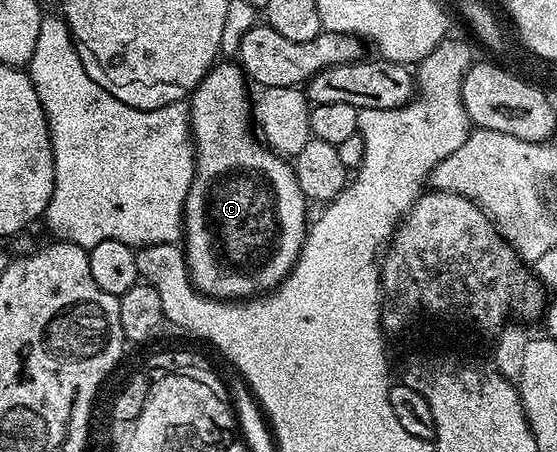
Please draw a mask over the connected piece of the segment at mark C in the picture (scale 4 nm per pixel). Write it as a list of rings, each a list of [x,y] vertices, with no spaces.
[[[218,62],[203,77],[199,86],[192,88],[193,100],[188,100],[189,130],[193,140],[195,158],[193,160],[193,180],[191,189],[187,193],[185,202],[185,214],[183,216],[183,250],[185,253],[185,265],[189,269],[189,280],[193,286],[211,299],[223,299],[226,301],[244,301],[258,293],[268,293],[274,287],[279,286],[289,276],[293,266],[297,264],[297,258],[305,244],[305,232],[307,230],[307,218],[305,219],[305,206],[307,200],[300,191],[299,181],[296,180],[294,164],[288,158],[282,157],[270,151],[264,142],[255,134],[254,124],[251,122],[251,91],[245,88],[247,76],[236,62]]]

